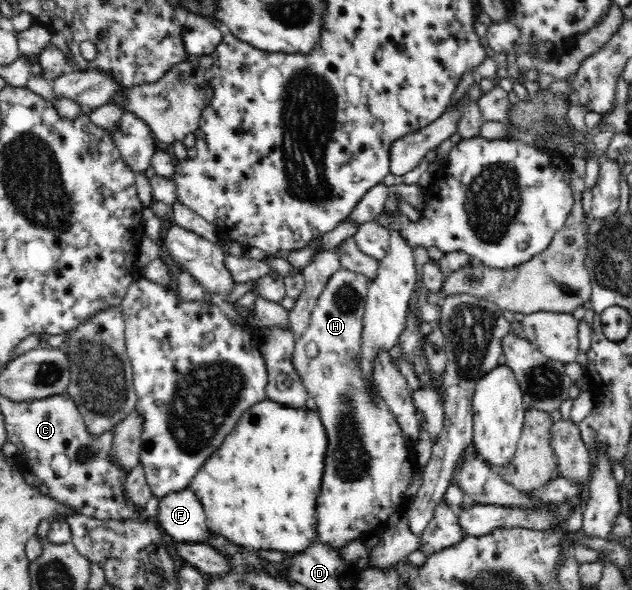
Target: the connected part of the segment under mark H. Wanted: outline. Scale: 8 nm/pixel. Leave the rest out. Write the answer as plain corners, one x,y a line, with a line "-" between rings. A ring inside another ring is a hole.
341,267
339,271
335,271
335,273
329,277
327,283
325,283
325,288
321,295
319,295
317,303
315,303
308,328
297,338
294,345
291,363
293,363
297,374
300,375
300,379
308,394
315,398
317,404
316,410
325,425
328,436
329,453
327,453
327,459
329,459
329,463
325,463
325,489
321,491
321,515
319,515
320,537
318,541
321,543
343,544
347,543
349,539
356,539
358,537
364,538
370,533
379,531
379,529
385,525
388,517
395,512
395,507
399,507
401,504
404,492
407,490
413,473
415,473
413,449
405,442
402,430
399,428
397,421
395,421
390,411
384,407
382,401
379,399
378,402
374,402
374,399
370,399
370,395
366,394
366,387
363,387
358,360
360,359
361,350
362,319
364,318
364,307
367,301
370,283
371,279
363,275
363,273
357,273
345,267

